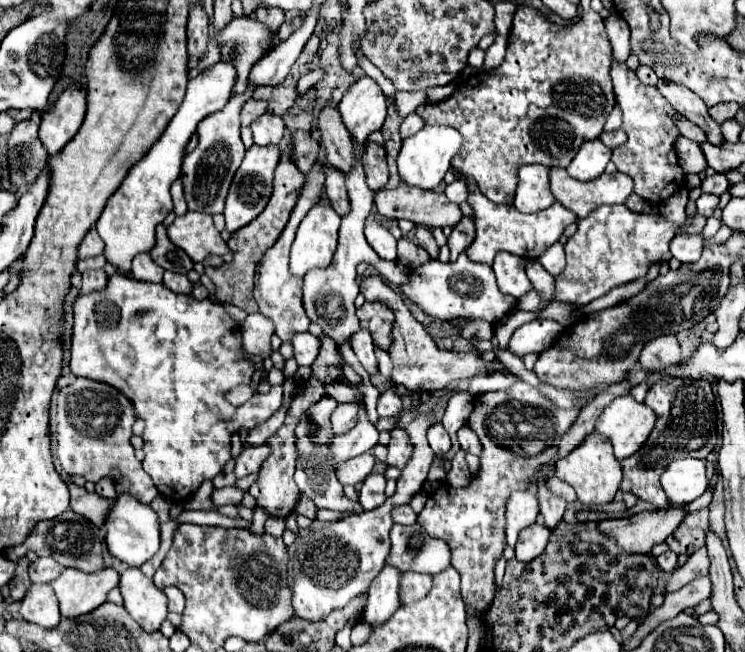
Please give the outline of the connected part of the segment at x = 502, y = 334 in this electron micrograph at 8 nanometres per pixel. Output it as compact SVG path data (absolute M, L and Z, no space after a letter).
M517 310L515 312L507 314L495 325L495 337L498 340L498 348L506 350L508 348L509 341L514 331L523 325L530 322L538 316L538 312L526 312L523 310Z

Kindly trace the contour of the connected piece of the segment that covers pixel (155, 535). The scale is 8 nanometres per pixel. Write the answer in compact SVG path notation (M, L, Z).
M118 494L106 516L106 546L108 552L128 566L142 566L160 546L160 520L150 504L138 502L132 494Z

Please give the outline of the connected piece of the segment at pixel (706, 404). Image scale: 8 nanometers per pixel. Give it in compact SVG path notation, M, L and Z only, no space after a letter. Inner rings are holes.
M664 376L650 386L644 404L656 412L656 426L650 432L644 446L636 454L620 462L624 474L620 492L632 492L636 498L654 504L656 510L662 510L670 508L670 500L666 498L666 492L660 486L662 470L666 470L666 466L678 454L706 458L718 444L716 398L712 394L712 384L708 380L682 380Z

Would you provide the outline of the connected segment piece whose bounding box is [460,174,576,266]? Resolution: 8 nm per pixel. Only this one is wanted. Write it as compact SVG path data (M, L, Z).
M460 174L462 180L466 180L468 184L468 204L474 210L474 226L476 226L476 236L472 240L472 244L468 246L466 254L472 262L482 262L492 266L492 260L496 256L496 252L506 250L510 254L516 254L524 260L536 260L540 258L554 242L558 242L558 238L562 236L564 228L572 222L576 222L574 214L570 210L566 210L560 202L554 202L550 208L542 210L542 212L534 212L534 214L522 214L518 212L514 206L506 206L506 204L494 204L490 200L486 200L486 196L478 190L474 178Z

